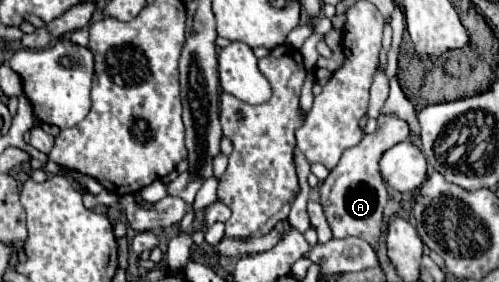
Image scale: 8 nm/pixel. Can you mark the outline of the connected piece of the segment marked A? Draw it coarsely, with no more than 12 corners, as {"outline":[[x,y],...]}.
{"outline":[[396,114],[342,154],[320,186],[334,238],[376,248],[388,192],[378,162],[410,138]]}

